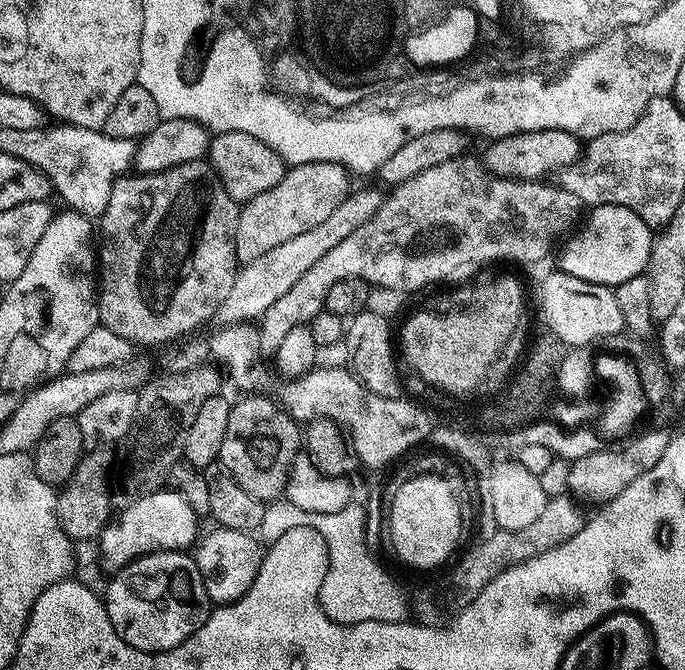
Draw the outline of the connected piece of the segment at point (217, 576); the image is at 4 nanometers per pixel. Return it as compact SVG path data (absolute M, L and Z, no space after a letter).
M219 526L213 529L213 532L208 532L205 536L203 533L199 537L194 548L194 559L198 566L198 574L202 574L202 586L206 586L209 601L216 606L233 604L235 600L244 597L246 590L250 590L254 578L258 578L264 552L262 547L260 548L261 541L253 533Z

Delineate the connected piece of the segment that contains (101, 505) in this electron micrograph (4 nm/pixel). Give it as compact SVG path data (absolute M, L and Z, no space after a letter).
M96 446L85 451L81 456L78 466L68 483L63 485L62 491L56 497L56 513L62 530L67 534L69 540L95 541L100 531L108 523L114 512L112 503L113 489L108 488L108 475L114 472L114 452L108 446Z

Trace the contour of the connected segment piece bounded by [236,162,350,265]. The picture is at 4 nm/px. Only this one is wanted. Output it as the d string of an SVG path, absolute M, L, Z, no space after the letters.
M306 162L291 165L276 186L262 190L254 198L243 201L238 230L236 231L236 258L241 265L254 262L266 250L290 242L294 234L306 234L306 230L319 226L330 218L338 206L347 198L350 185L347 168L334 162Z

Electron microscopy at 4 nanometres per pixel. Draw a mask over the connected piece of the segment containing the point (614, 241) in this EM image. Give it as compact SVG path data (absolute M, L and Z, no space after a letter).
M598 204L589 212L592 213L588 221L587 216L583 221L584 229L582 224L579 231L567 237L568 245L560 256L559 271L574 274L574 278L582 278L586 282L609 286L645 275L654 239L653 229L626 206Z

